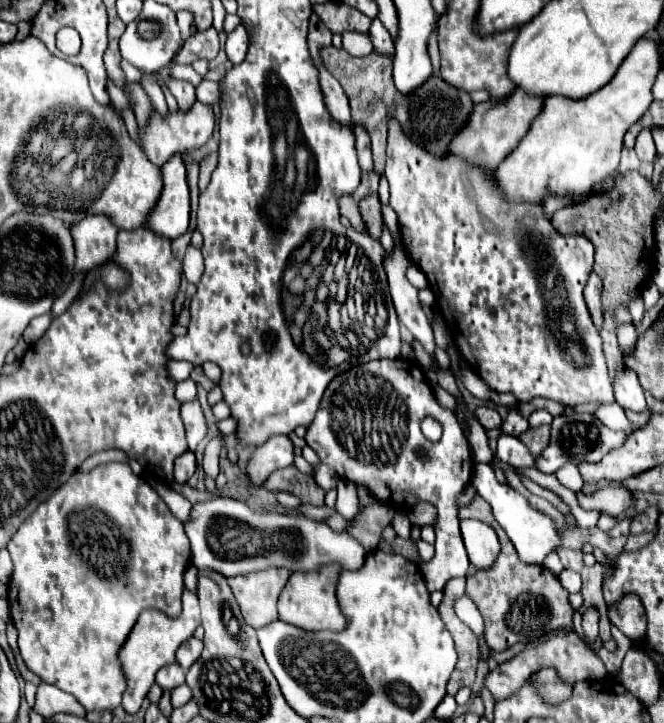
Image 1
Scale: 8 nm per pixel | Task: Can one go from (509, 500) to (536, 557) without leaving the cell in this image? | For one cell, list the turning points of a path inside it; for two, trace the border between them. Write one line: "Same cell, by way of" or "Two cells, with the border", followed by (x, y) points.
Same cell, by way of (523, 529)

